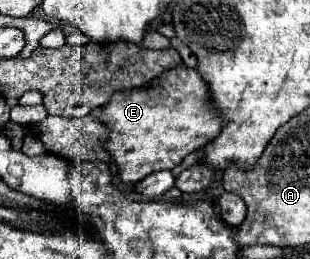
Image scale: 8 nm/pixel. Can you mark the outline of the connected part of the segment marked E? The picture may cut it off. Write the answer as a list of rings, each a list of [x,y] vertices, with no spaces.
[[[186,65],[162,73],[144,87],[114,93],[98,119],[110,131],[104,149],[114,159],[122,183],[138,183],[150,173],[174,169],[188,153],[210,143],[222,129],[222,119],[210,107],[206,83],[196,69]]]

